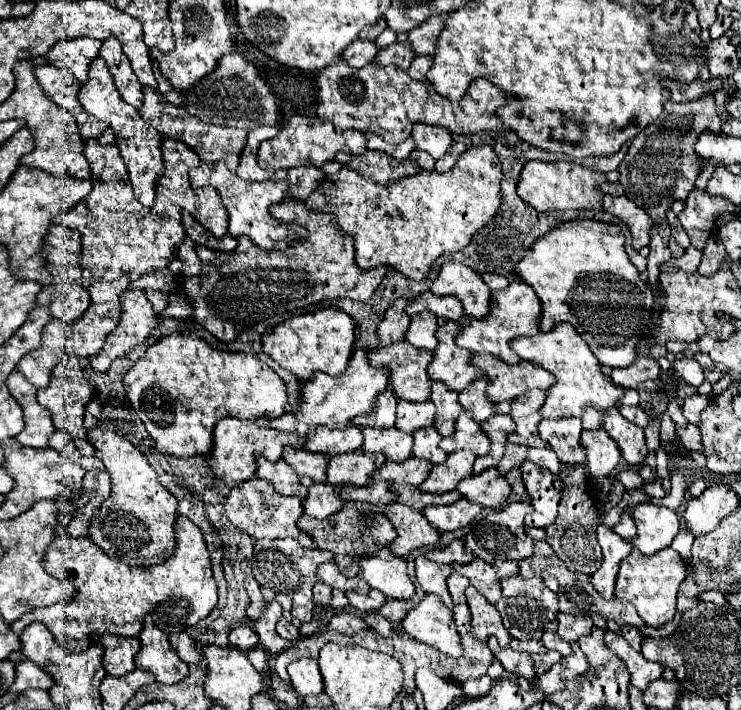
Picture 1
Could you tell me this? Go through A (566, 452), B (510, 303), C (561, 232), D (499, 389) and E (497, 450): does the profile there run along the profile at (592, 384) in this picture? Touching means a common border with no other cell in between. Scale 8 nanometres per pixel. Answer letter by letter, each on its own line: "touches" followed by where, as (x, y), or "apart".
A: touches (561, 418)
B: touches (519, 336)
C: touches (582, 340)
D: touches (541, 368)
E: apart

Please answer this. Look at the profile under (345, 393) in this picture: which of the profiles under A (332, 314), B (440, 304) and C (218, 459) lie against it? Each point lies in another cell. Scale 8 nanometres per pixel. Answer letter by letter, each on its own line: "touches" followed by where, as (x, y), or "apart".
A: touches (331, 374)
B: apart
C: touches (299, 436)

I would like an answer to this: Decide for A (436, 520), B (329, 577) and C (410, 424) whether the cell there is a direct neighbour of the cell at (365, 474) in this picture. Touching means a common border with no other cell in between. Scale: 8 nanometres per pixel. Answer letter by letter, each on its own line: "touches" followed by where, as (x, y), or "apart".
A: apart
B: apart
C: apart

